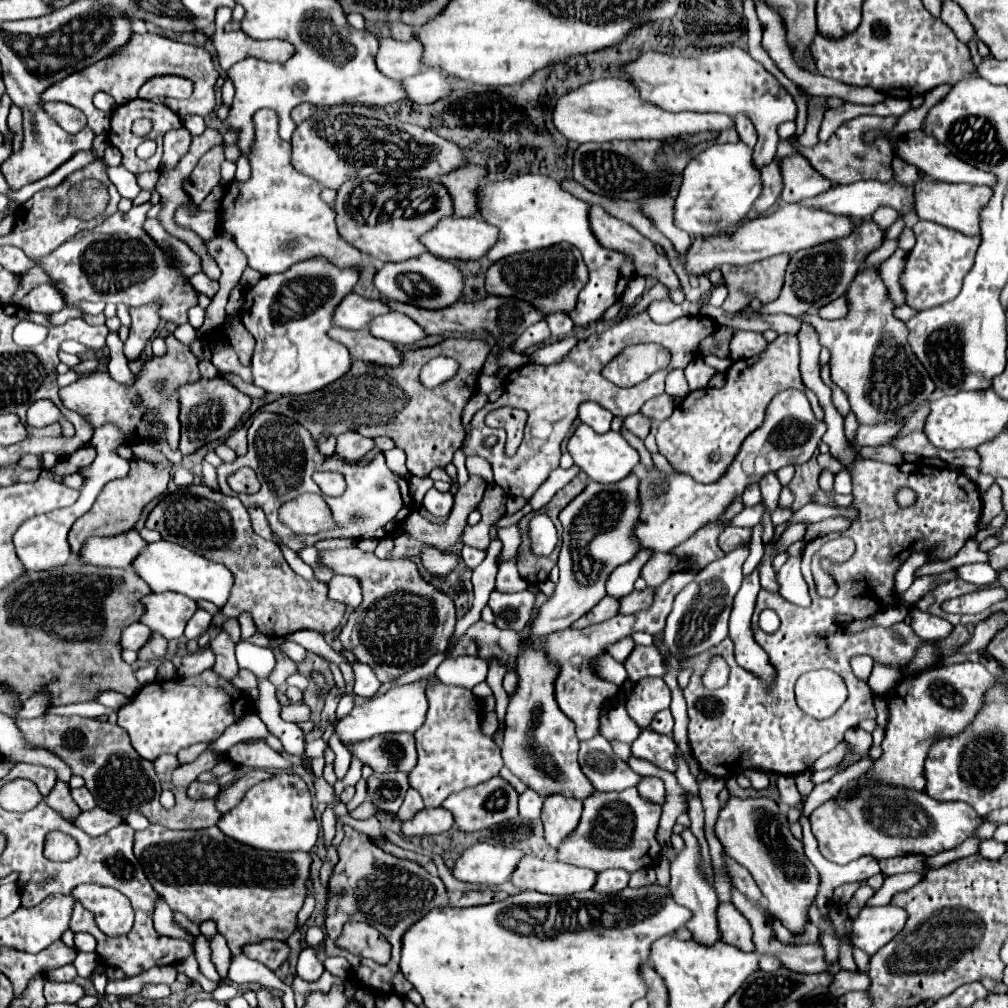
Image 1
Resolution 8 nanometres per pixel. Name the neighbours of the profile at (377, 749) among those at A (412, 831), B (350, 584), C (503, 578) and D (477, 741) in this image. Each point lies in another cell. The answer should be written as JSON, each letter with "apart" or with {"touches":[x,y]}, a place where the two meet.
{"A":"apart","B":"apart","C":"apart","D":{"touches":[416,752]}}

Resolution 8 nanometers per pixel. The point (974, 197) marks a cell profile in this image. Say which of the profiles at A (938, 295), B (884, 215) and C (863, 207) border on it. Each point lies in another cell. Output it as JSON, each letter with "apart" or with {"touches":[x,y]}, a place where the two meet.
{"A":{"touches":[949,227]},"B":"apart","C":{"touches":[913,197]}}

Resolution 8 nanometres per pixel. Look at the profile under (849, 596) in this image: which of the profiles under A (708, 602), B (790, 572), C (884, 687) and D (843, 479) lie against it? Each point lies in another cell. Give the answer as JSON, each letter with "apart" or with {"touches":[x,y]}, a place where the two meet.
{"A":{"touches":[704,650]},"B":{"touches":[792,603]},"C":{"touches":[888,665]},"D":{"touches":[851,480]}}

